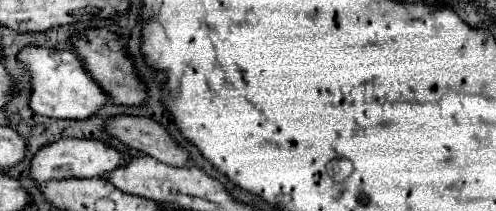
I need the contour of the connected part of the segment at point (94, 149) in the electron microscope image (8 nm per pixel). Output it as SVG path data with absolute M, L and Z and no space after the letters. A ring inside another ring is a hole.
M61 138L47 146L43 146L31 160L29 166L29 178L35 182L47 182L47 180L63 180L63 178L93 178L93 176L105 176L109 170L117 168L119 162L123 162L123 154L119 154L115 148L105 146L99 140L77 140L77 138Z

